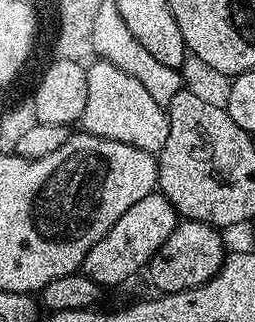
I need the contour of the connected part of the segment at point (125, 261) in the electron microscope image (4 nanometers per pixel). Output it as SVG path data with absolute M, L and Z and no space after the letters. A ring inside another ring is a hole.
M156 190L150 192L141 202L136 202L113 222L109 234L89 250L83 259L81 269L84 276L88 276L91 281L100 286L106 284L123 284L134 272L142 273L150 264L153 254L161 250L161 242L173 234L177 223L177 213L175 207L163 197L163 193Z

